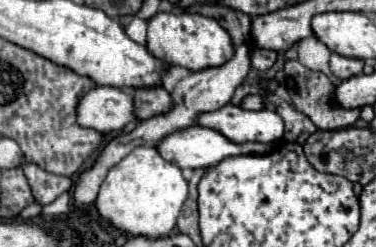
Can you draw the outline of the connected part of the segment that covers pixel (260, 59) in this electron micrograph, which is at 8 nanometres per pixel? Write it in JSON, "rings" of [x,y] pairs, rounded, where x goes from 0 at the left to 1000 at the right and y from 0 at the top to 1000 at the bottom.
{"rings":[[[678,198],[668,215],[668,247],[673,247],[673,271],[684,287],[710,287],[737,247],[737,215],[731,206],[710,206],[710,198]]]}

